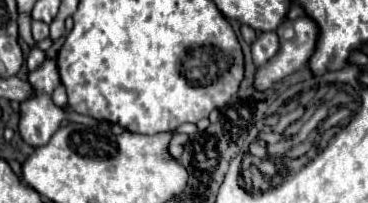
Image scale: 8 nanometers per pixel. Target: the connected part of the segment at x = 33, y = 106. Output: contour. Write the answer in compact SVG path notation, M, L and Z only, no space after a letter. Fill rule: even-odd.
M45 58L45 60L39 64L37 70L29 72L27 82L29 82L29 86L31 86L31 96L29 96L25 102L21 102L21 106L19 106L19 134L21 134L21 138L23 138L29 146L37 148L37 146L47 144L49 138L51 138L51 136L55 134L55 130L59 128L61 120L64 119L88 127L99 128L99 120L78 114L73 110L63 112L61 108L57 108L57 106L53 104L51 94L53 94L53 90L59 86L59 70L57 70L57 62L55 62L53 58Z

